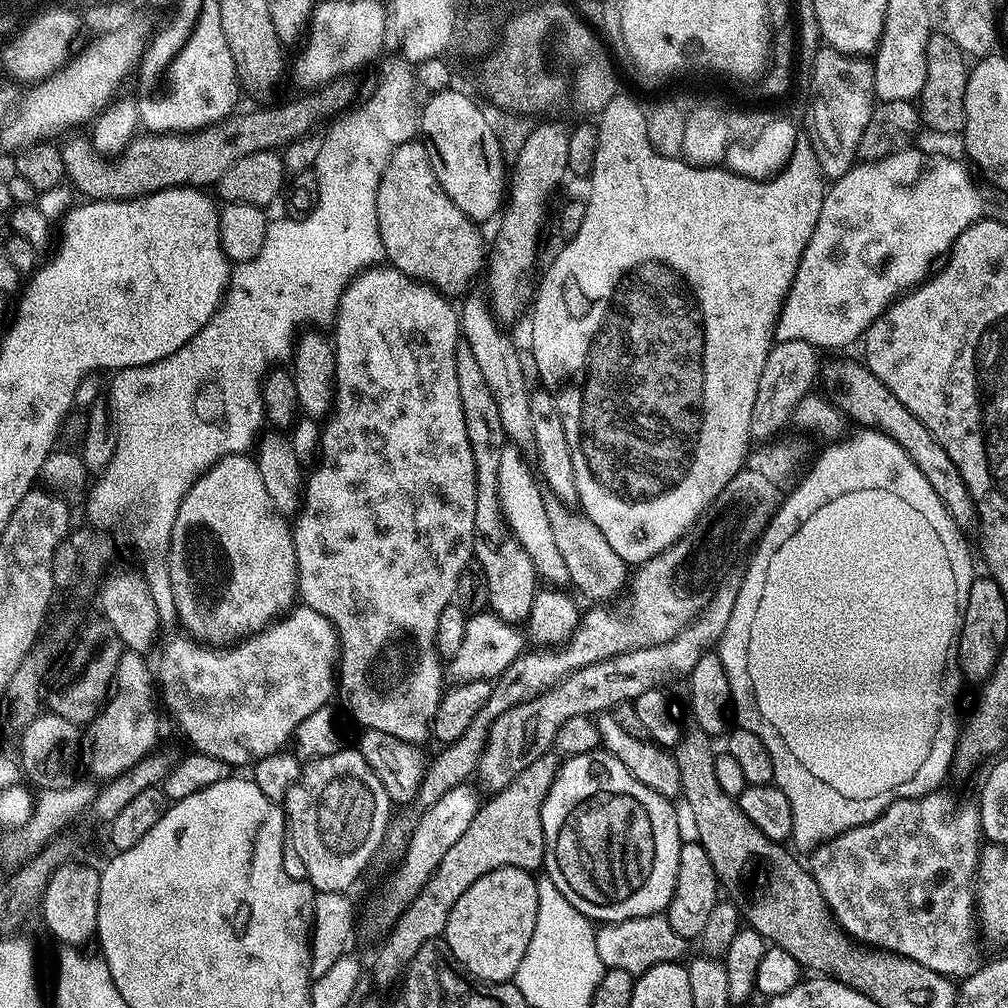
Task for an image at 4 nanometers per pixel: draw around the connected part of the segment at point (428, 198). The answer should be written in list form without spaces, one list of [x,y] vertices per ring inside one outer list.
[[[419,139],[409,140],[392,152],[390,162],[386,162],[386,170],[378,182],[378,230],[382,234],[382,246],[387,263],[415,280],[429,284],[444,296],[460,298],[469,291],[472,279],[481,275],[486,264],[486,240],[480,237],[477,221],[466,218],[454,202],[442,190],[438,178],[434,178],[434,170],[430,166],[428,145]]]

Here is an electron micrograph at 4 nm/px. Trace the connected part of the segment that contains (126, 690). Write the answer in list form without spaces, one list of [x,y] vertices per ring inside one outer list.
[[[125,650],[122,658],[118,662],[116,679],[114,687],[107,700],[104,701],[104,707],[101,708],[95,720],[90,725],[92,731],[92,752],[98,759],[104,760],[104,768],[108,771],[109,777],[122,774],[130,770],[142,757],[148,755],[157,747],[156,739],[160,736],[160,716],[156,713],[156,704],[158,708],[158,692],[154,687],[154,672],[143,655],[138,652]]]

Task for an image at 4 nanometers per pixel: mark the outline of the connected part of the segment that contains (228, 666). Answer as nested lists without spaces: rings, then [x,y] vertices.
[[[303,606],[293,607],[292,611],[287,613],[283,618],[271,624],[269,628],[263,628],[262,631],[257,632],[255,636],[249,636],[246,640],[241,640],[235,646],[225,647],[223,650],[211,646],[201,646],[199,643],[193,642],[191,639],[172,638],[167,641],[168,645],[164,649],[161,647],[160,665],[155,665],[154,672],[158,677],[158,692],[162,697],[162,704],[172,711],[174,719],[180,723],[180,728],[184,731],[185,736],[191,747],[195,751],[202,754],[210,754],[214,758],[222,758],[224,762],[233,766],[239,764],[247,765],[249,762],[255,762],[266,754],[274,754],[281,751],[285,747],[284,744],[293,739],[296,727],[300,725],[304,719],[310,714],[314,714],[317,710],[324,707],[333,699],[334,693],[338,688],[338,661],[340,659],[340,640],[336,637],[336,628],[332,625],[322,614],[318,614],[318,610],[313,608],[305,608]]]

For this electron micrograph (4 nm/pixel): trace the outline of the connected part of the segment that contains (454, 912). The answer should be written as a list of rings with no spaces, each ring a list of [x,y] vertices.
[[[499,868],[482,874],[448,912],[443,941],[458,958],[458,962],[477,980],[502,984],[515,977],[522,958],[526,958],[526,946],[534,938],[534,925],[538,923],[538,886],[536,876],[526,868]]]

